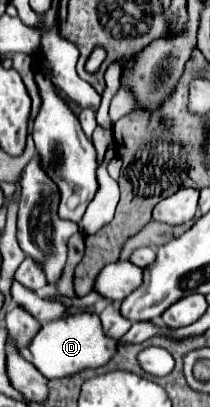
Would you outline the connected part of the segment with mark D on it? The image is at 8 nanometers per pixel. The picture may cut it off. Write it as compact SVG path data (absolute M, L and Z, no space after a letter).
M78 311L74 315L44 323L40 333L32 339L26 359L48 379L60 379L74 375L86 367L100 367L108 363L118 349L118 341L110 339L100 325L100 319L94 311Z

